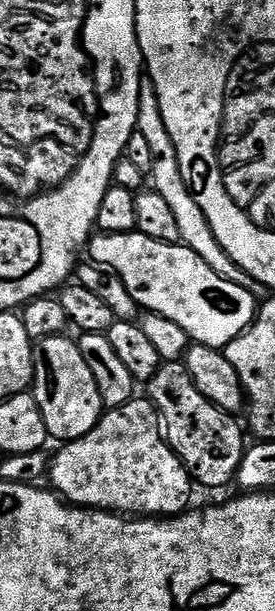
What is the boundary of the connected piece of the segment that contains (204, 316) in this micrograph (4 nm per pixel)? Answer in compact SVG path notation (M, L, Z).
M98 232L87 246L88 260L102 265L123 279L123 287L131 291L131 299L147 313L158 313L171 323L179 323L187 331L190 342L224 350L238 335L249 328L259 308L251 291L223 279L195 251L183 244L159 243L138 233Z

